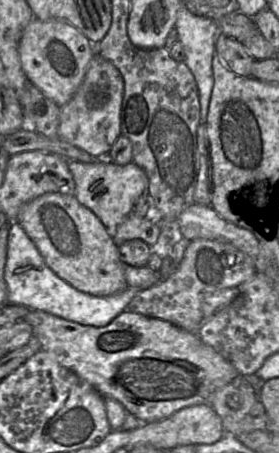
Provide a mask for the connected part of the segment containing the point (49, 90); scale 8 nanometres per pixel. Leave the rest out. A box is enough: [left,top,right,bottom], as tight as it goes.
[19,18,99,107]

